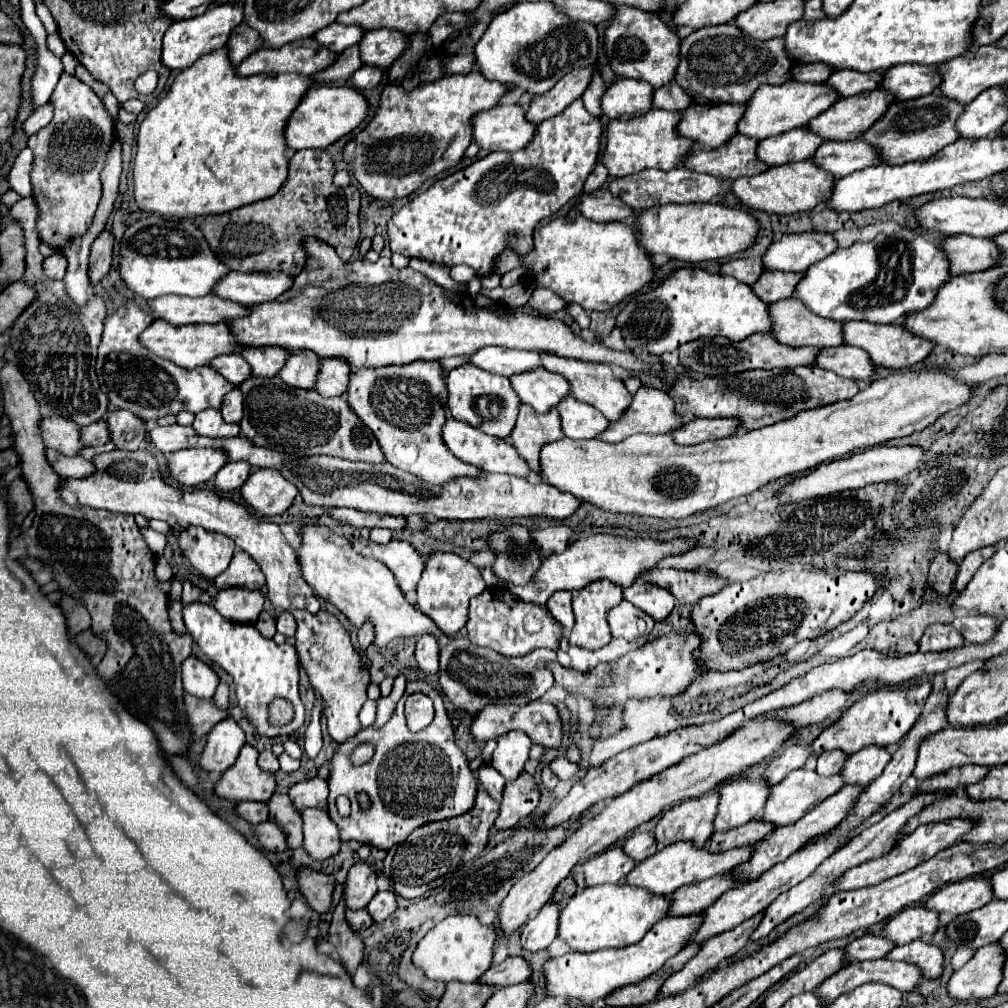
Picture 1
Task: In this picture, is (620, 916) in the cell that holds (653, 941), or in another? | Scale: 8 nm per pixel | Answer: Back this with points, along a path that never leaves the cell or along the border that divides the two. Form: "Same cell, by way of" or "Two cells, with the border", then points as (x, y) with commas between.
Two cells, with the border (574, 952), (589, 954), (605, 949), (625, 948), (636, 944), (665, 915)

